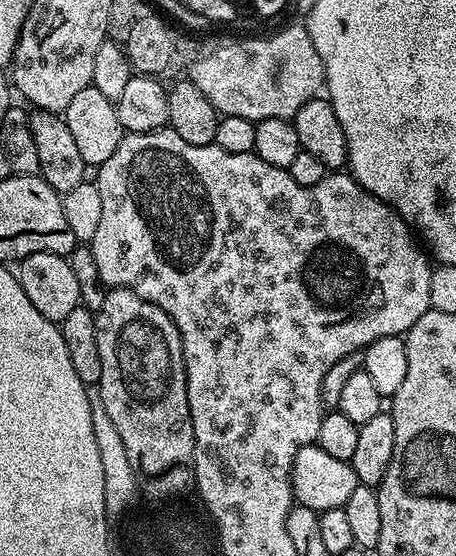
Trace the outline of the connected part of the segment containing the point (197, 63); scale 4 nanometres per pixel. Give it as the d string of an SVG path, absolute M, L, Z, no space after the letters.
M282 27L281 31L272 34L261 34L261 43L249 39L246 44L233 46L225 42L222 48L214 52L198 55L188 69L188 79L192 80L203 94L207 94L207 102L215 106L221 116L247 118L251 121L267 118L283 118L292 120L293 115L309 100L318 99L319 93L325 88L325 67L319 58L319 50L315 50L315 42L311 42L308 27Z

